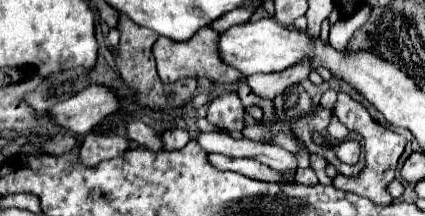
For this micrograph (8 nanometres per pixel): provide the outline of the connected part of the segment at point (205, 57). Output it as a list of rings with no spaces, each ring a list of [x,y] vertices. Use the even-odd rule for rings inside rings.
[[[202,28],[202,32],[198,32],[198,36],[194,36],[194,40],[190,42],[170,42],[164,36],[158,38],[158,42],[154,44],[154,58],[158,64],[158,74],[164,82],[174,82],[192,76],[192,78],[206,78],[214,84],[236,84],[244,78],[242,72],[226,66],[224,60],[220,58],[218,34],[212,28]]]

